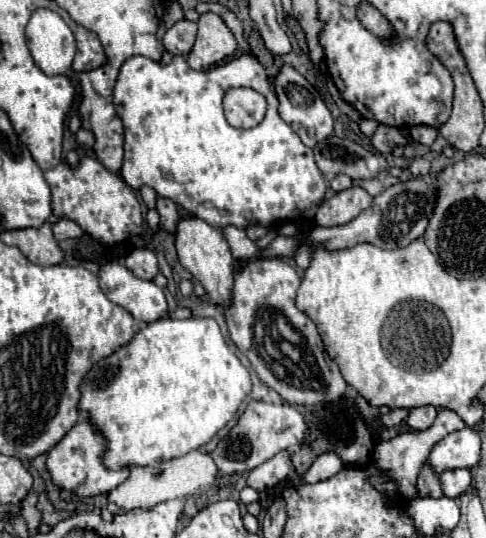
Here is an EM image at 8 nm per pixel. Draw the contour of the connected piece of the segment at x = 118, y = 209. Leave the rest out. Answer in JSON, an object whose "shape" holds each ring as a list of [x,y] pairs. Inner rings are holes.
{"shape":[[[85,155],[75,167],[61,161],[55,169],[45,171],[45,179],[53,193],[53,213],[75,221],[83,231],[103,245],[117,245],[127,241],[131,235],[143,235],[141,205],[135,193],[117,173],[105,169],[99,159]]]}

